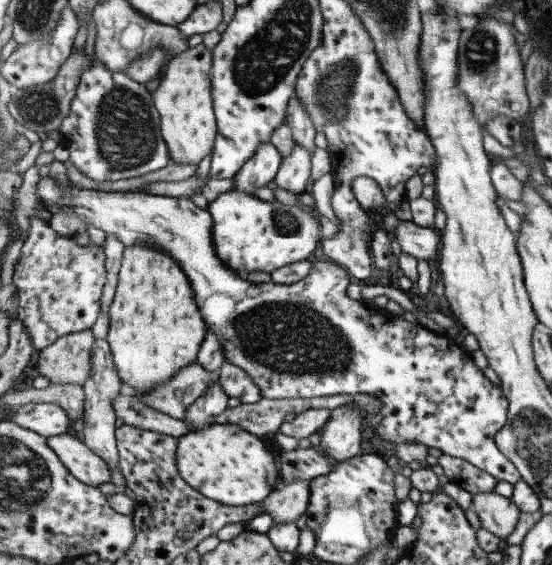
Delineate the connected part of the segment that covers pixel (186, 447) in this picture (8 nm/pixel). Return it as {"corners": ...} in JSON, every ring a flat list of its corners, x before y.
{"corners":[[233,423,214,424,179,437,177,466,182,478,206,498,227,506,263,503,278,486,277,455,266,439]]}

